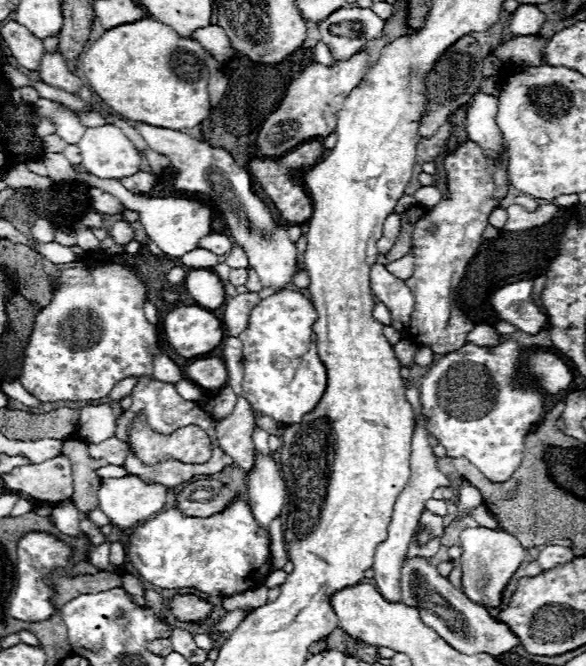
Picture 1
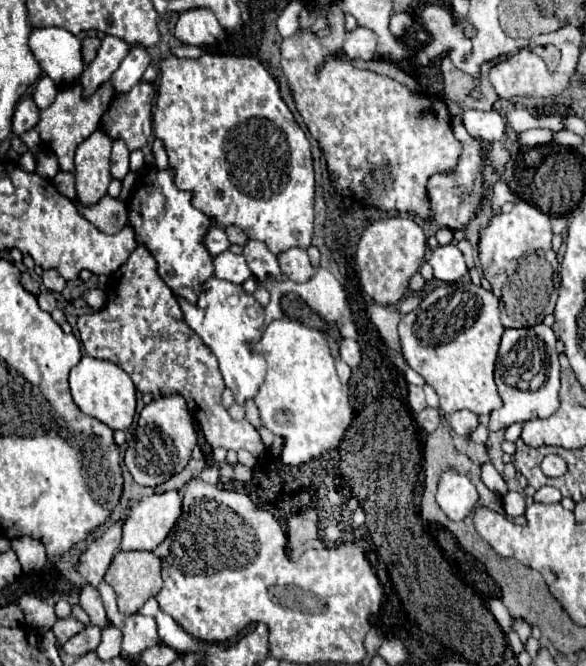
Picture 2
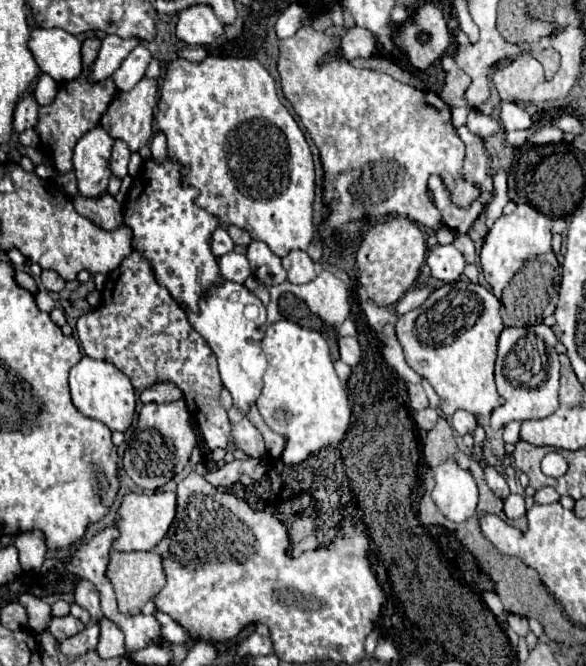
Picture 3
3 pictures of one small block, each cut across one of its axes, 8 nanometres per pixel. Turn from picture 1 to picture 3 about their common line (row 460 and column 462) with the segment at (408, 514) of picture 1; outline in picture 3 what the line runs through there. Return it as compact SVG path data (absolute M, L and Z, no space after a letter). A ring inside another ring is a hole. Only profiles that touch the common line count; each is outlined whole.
M458 410L454 416L452 416L452 428L458 432L458 434L468 434L468 432L474 432L474 428L478 426L476 424L476 416L466 412L466 410Z

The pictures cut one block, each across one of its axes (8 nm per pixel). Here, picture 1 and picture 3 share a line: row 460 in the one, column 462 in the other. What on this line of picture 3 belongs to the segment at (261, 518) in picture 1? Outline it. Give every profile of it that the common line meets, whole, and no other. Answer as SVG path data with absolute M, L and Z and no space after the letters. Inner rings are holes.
M452 244L436 246L430 250L426 264L432 268L432 276L442 282L456 282L464 274L464 256Z

